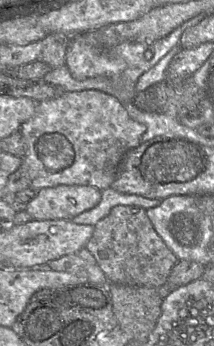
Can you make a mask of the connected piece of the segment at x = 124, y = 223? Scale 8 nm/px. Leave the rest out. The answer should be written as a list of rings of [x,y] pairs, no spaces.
[[[115,206],[112,208],[105,218],[94,225],[94,231],[86,244],[86,249],[95,258],[110,283],[129,286],[147,286],[158,289],[167,282],[178,261],[177,256],[154,229],[146,210],[137,206]]]

